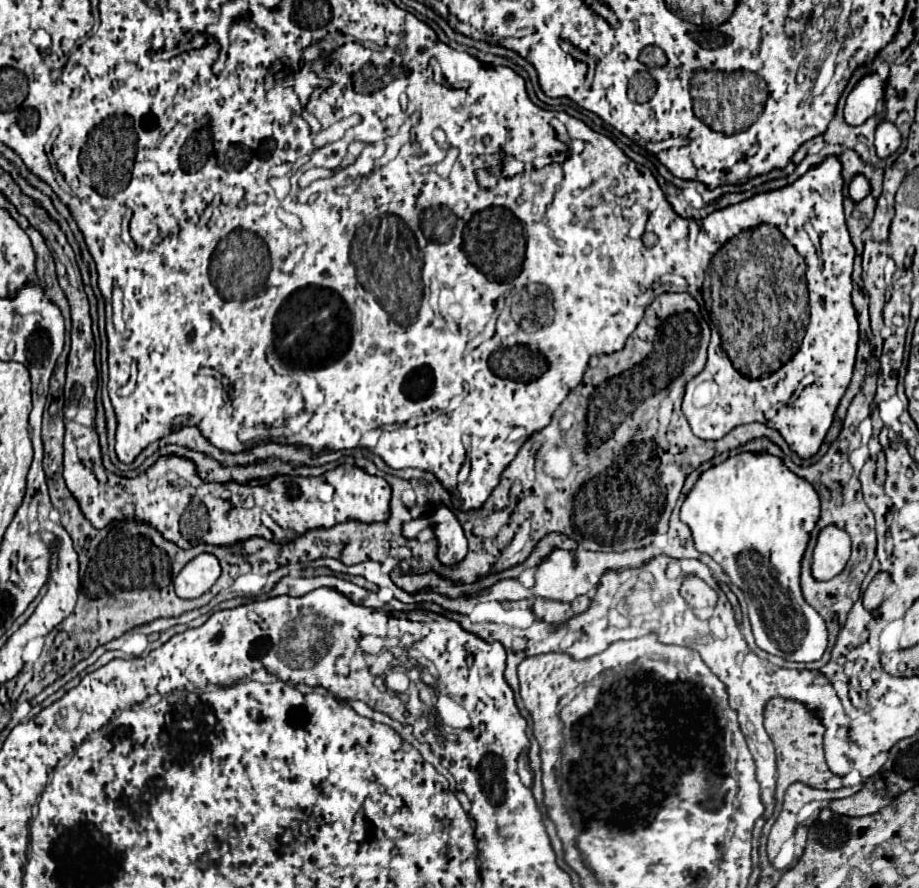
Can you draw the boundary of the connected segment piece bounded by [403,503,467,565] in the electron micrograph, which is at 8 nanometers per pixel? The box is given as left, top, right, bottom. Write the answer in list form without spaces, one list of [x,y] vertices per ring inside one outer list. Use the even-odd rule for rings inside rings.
[[[443,503],[423,513],[420,518],[403,523],[403,535],[407,539],[417,537],[425,527],[433,529],[439,541],[439,561],[445,565],[453,565],[467,555],[467,539],[463,535],[461,523],[451,513],[451,509]]]

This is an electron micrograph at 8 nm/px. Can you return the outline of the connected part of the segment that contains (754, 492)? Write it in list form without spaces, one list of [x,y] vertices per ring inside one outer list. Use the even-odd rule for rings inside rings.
[[[743,451],[699,475],[681,505],[679,517],[691,529],[695,549],[717,561],[745,593],[757,647],[787,661],[819,661],[827,649],[827,627],[823,617],[803,599],[799,587],[801,557],[809,541],[809,531],[813,531],[819,519],[819,495],[813,485],[791,473],[775,455]]]

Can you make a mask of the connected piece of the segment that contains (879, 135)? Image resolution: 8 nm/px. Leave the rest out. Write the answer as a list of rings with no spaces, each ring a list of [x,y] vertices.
[[[881,119],[875,131],[875,149],[878,157],[889,157],[891,153],[895,153],[901,145],[901,133],[897,131],[897,127],[887,121]]]

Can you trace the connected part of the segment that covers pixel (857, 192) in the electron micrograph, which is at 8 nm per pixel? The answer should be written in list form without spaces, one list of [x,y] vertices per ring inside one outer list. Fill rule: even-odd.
[[[855,177],[852,179],[848,191],[853,201],[861,201],[869,193],[869,183],[865,177]]]

